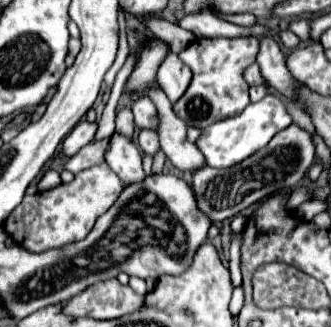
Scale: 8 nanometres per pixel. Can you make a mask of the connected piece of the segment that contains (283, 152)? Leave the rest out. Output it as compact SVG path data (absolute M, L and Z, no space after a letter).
M290 124L288 128L278 132L266 148L258 150L254 156L248 156L246 160L242 160L242 164L234 164L234 168L218 170L202 166L198 168L198 172L192 172L192 192L200 212L204 212L212 222L222 222L274 192L294 188L308 172L312 162L314 142L310 134L296 124Z

